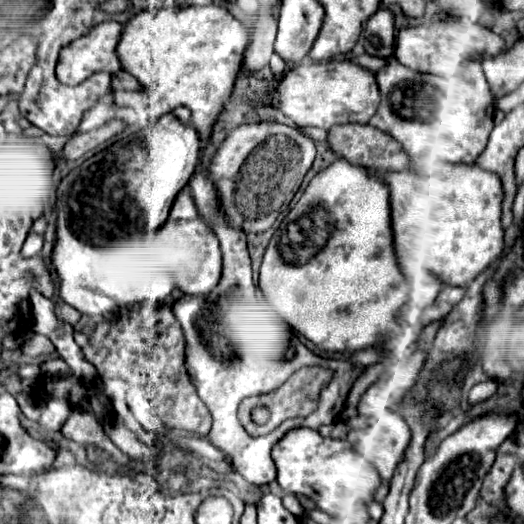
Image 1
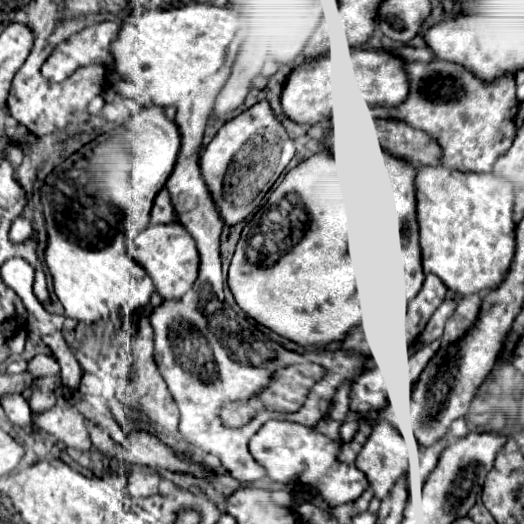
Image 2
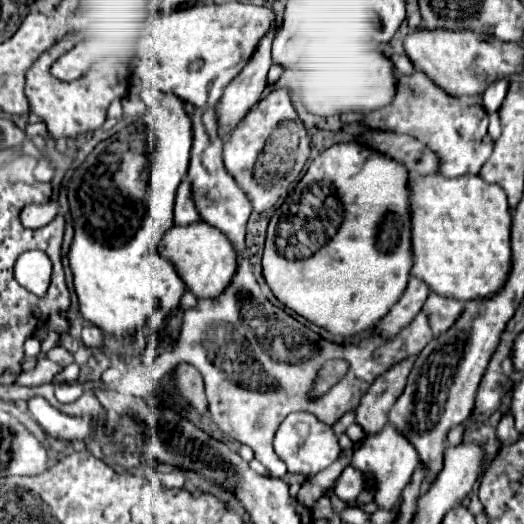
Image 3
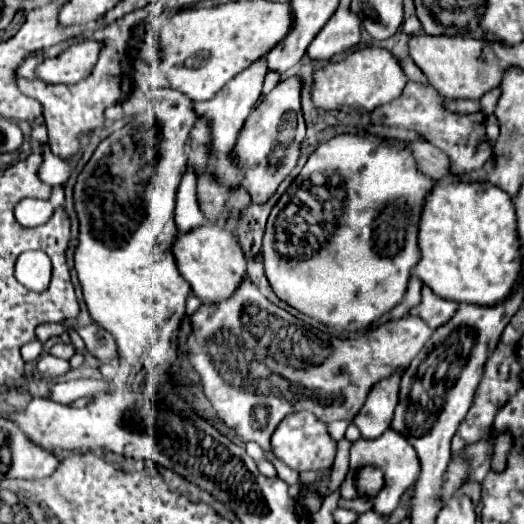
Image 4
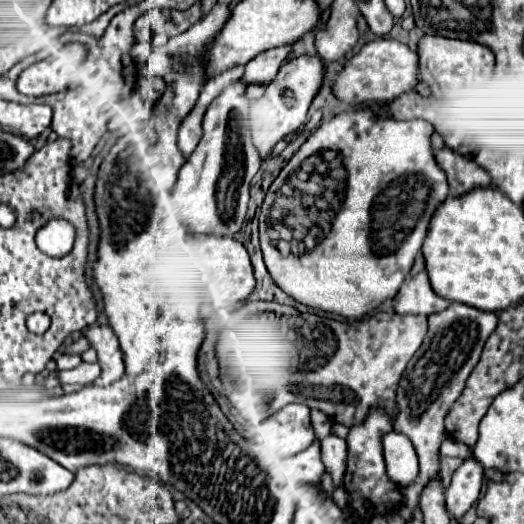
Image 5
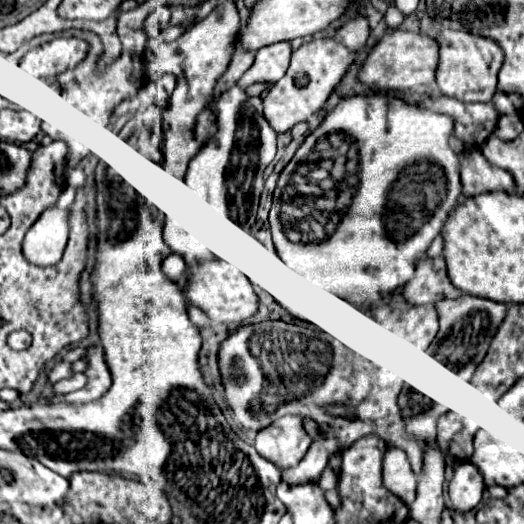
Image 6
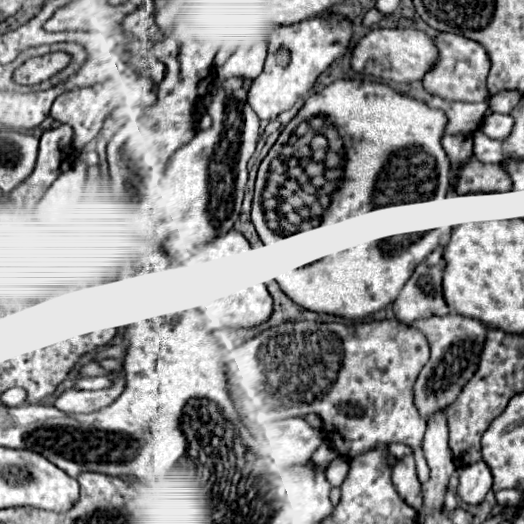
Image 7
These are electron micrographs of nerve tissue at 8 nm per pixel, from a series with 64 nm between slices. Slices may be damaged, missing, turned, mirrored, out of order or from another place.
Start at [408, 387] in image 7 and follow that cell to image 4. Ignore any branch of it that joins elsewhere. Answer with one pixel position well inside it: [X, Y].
[238, 346]

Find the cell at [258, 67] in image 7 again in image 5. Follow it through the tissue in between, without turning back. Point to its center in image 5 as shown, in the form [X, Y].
[262, 70]

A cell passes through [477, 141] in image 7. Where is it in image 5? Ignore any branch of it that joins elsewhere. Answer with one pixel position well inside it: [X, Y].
[517, 169]

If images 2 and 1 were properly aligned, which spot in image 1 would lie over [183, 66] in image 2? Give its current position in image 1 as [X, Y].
[195, 70]

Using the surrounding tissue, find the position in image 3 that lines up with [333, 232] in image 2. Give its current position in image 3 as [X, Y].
[363, 226]

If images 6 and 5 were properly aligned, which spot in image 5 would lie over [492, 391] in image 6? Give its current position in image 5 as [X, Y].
[480, 398]

